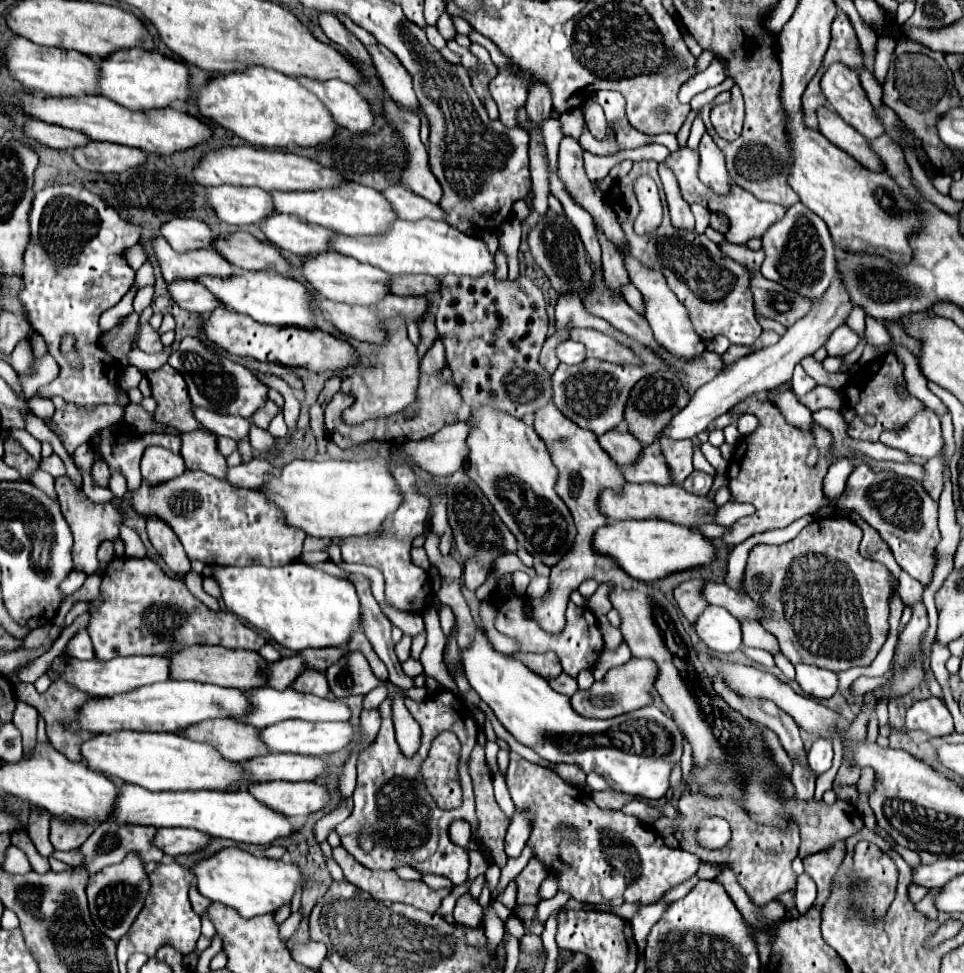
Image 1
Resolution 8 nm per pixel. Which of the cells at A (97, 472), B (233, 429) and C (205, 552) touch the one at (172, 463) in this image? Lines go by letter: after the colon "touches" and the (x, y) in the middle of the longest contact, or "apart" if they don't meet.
A: apart
B: apart
C: touches (165, 481)

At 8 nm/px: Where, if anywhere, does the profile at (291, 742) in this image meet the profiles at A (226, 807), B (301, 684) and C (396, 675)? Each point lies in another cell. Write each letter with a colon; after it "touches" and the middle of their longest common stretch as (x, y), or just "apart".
A: apart
B: apart
C: apart

